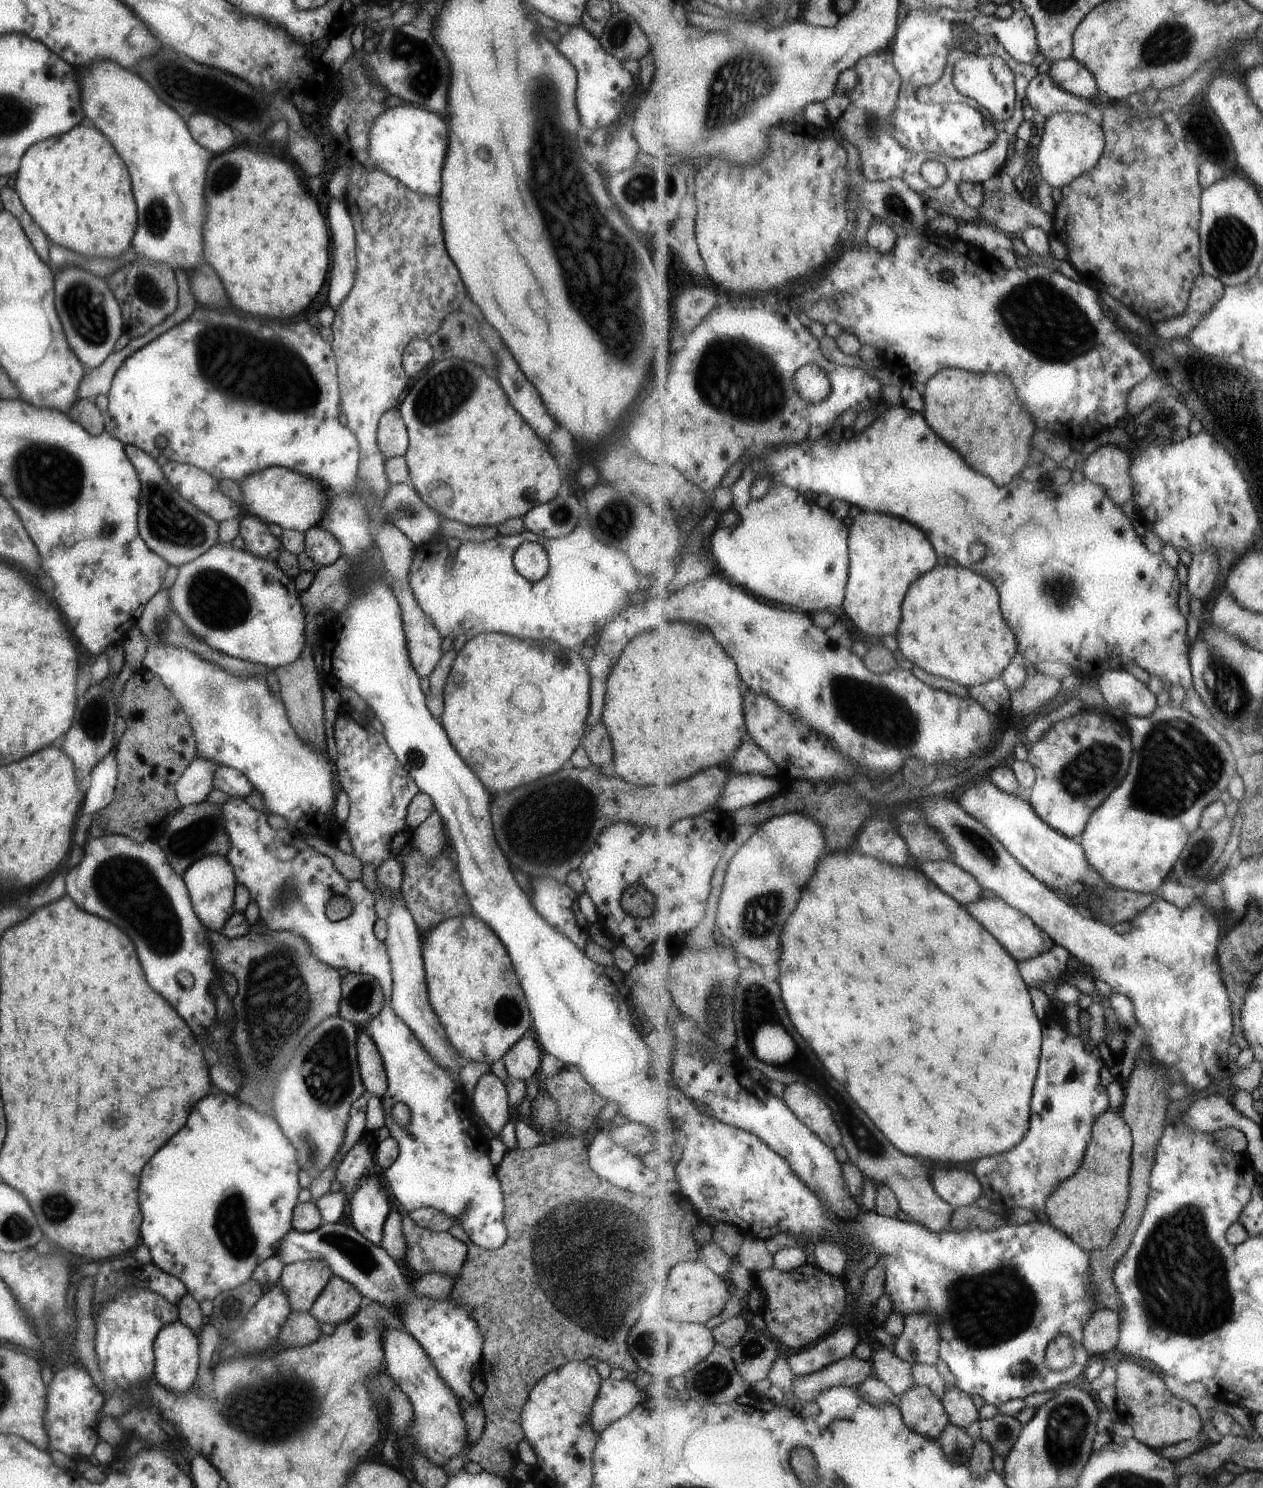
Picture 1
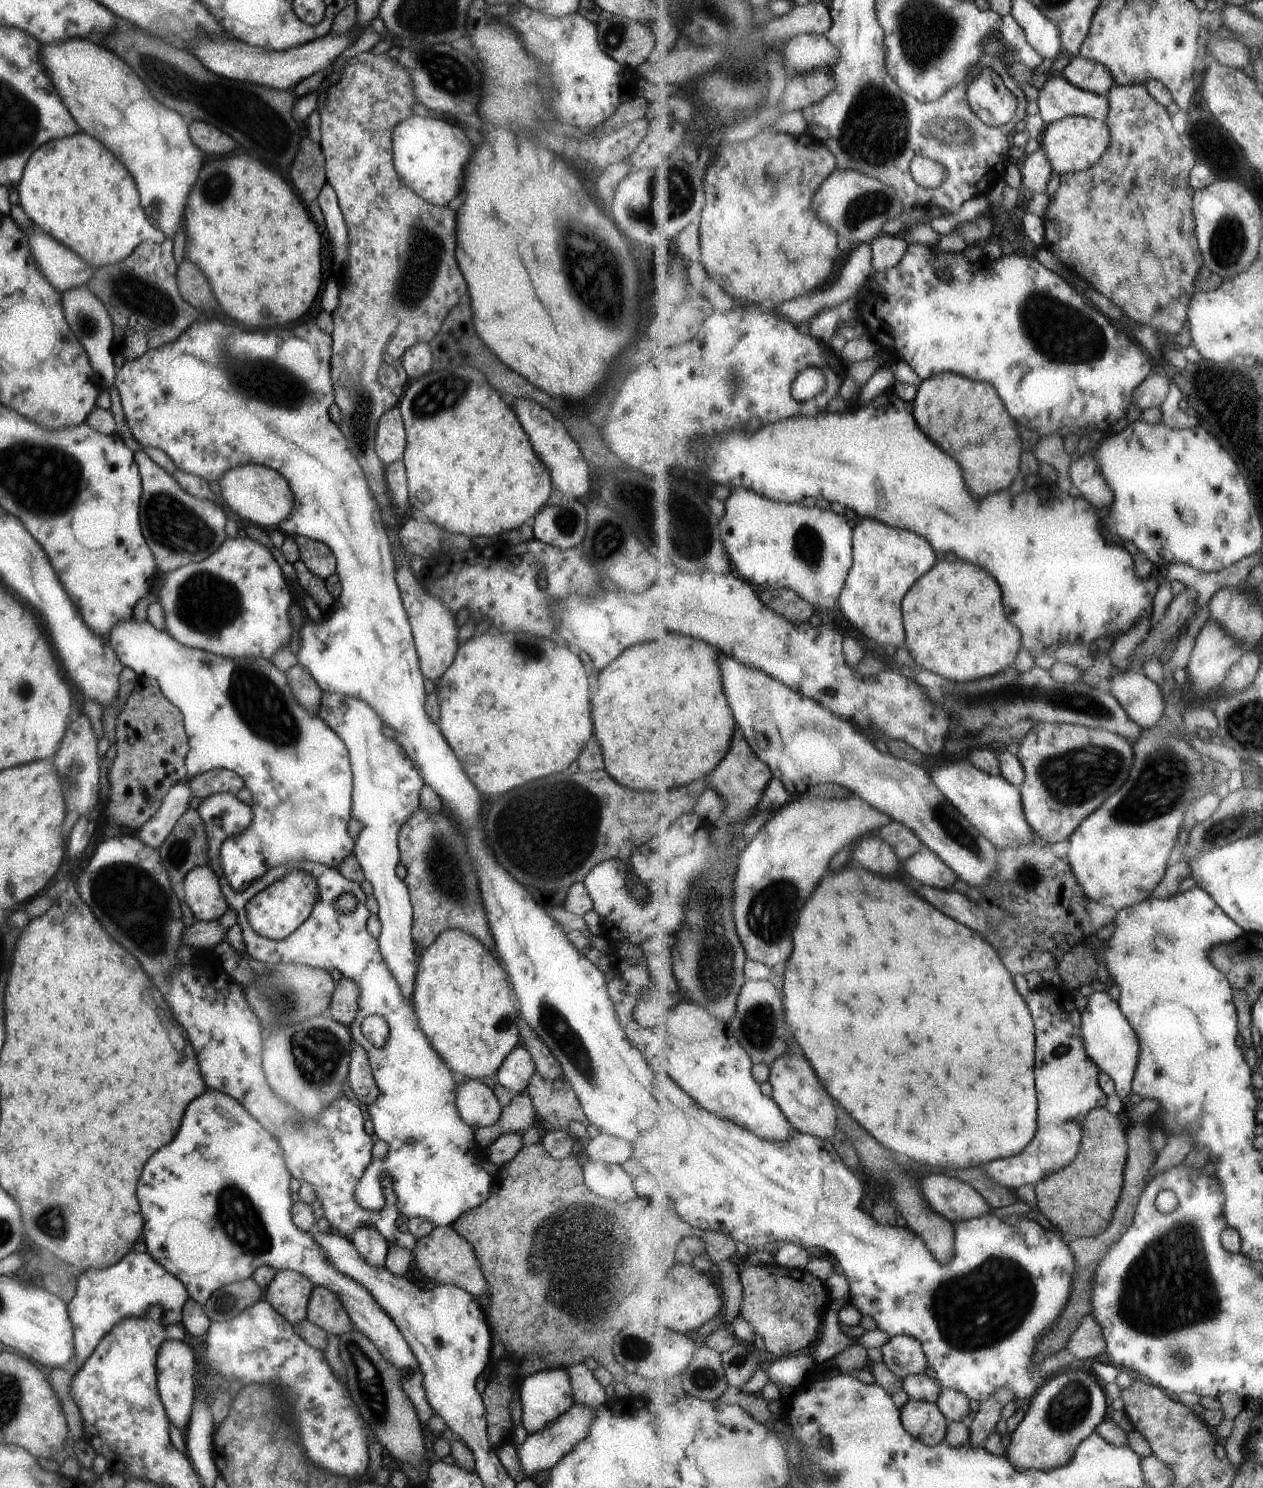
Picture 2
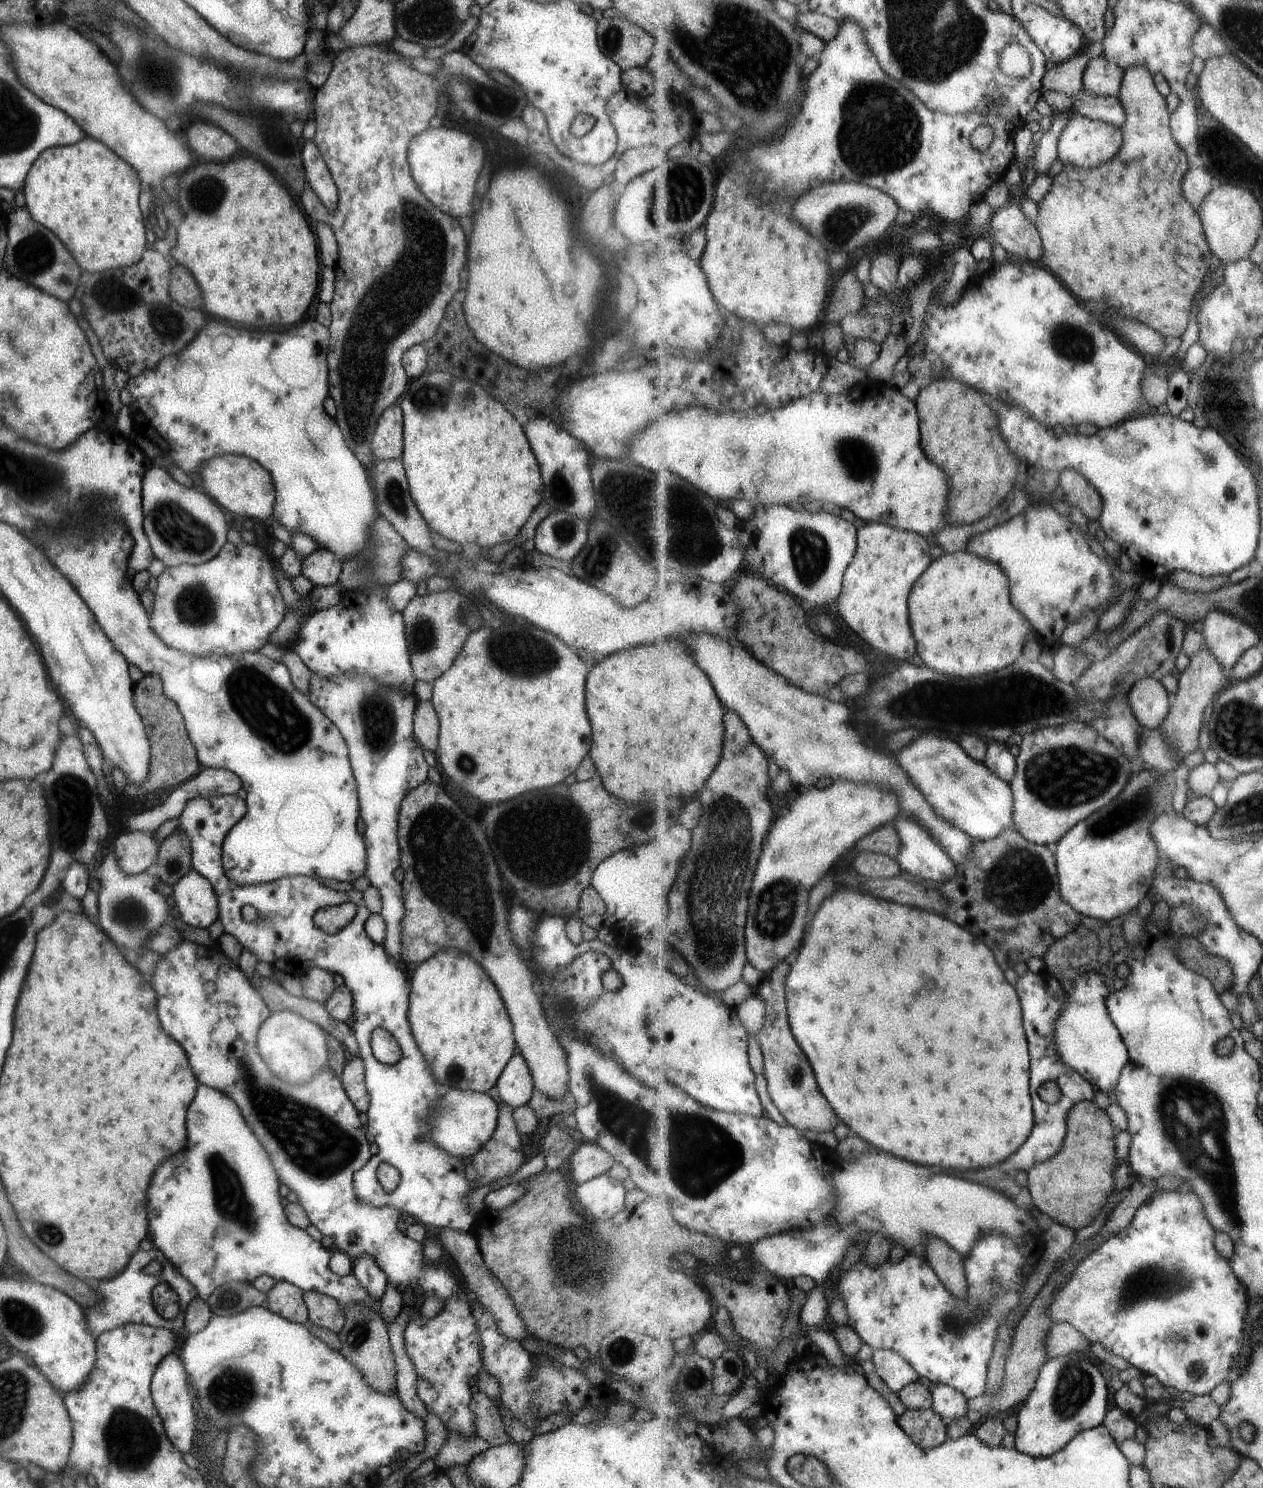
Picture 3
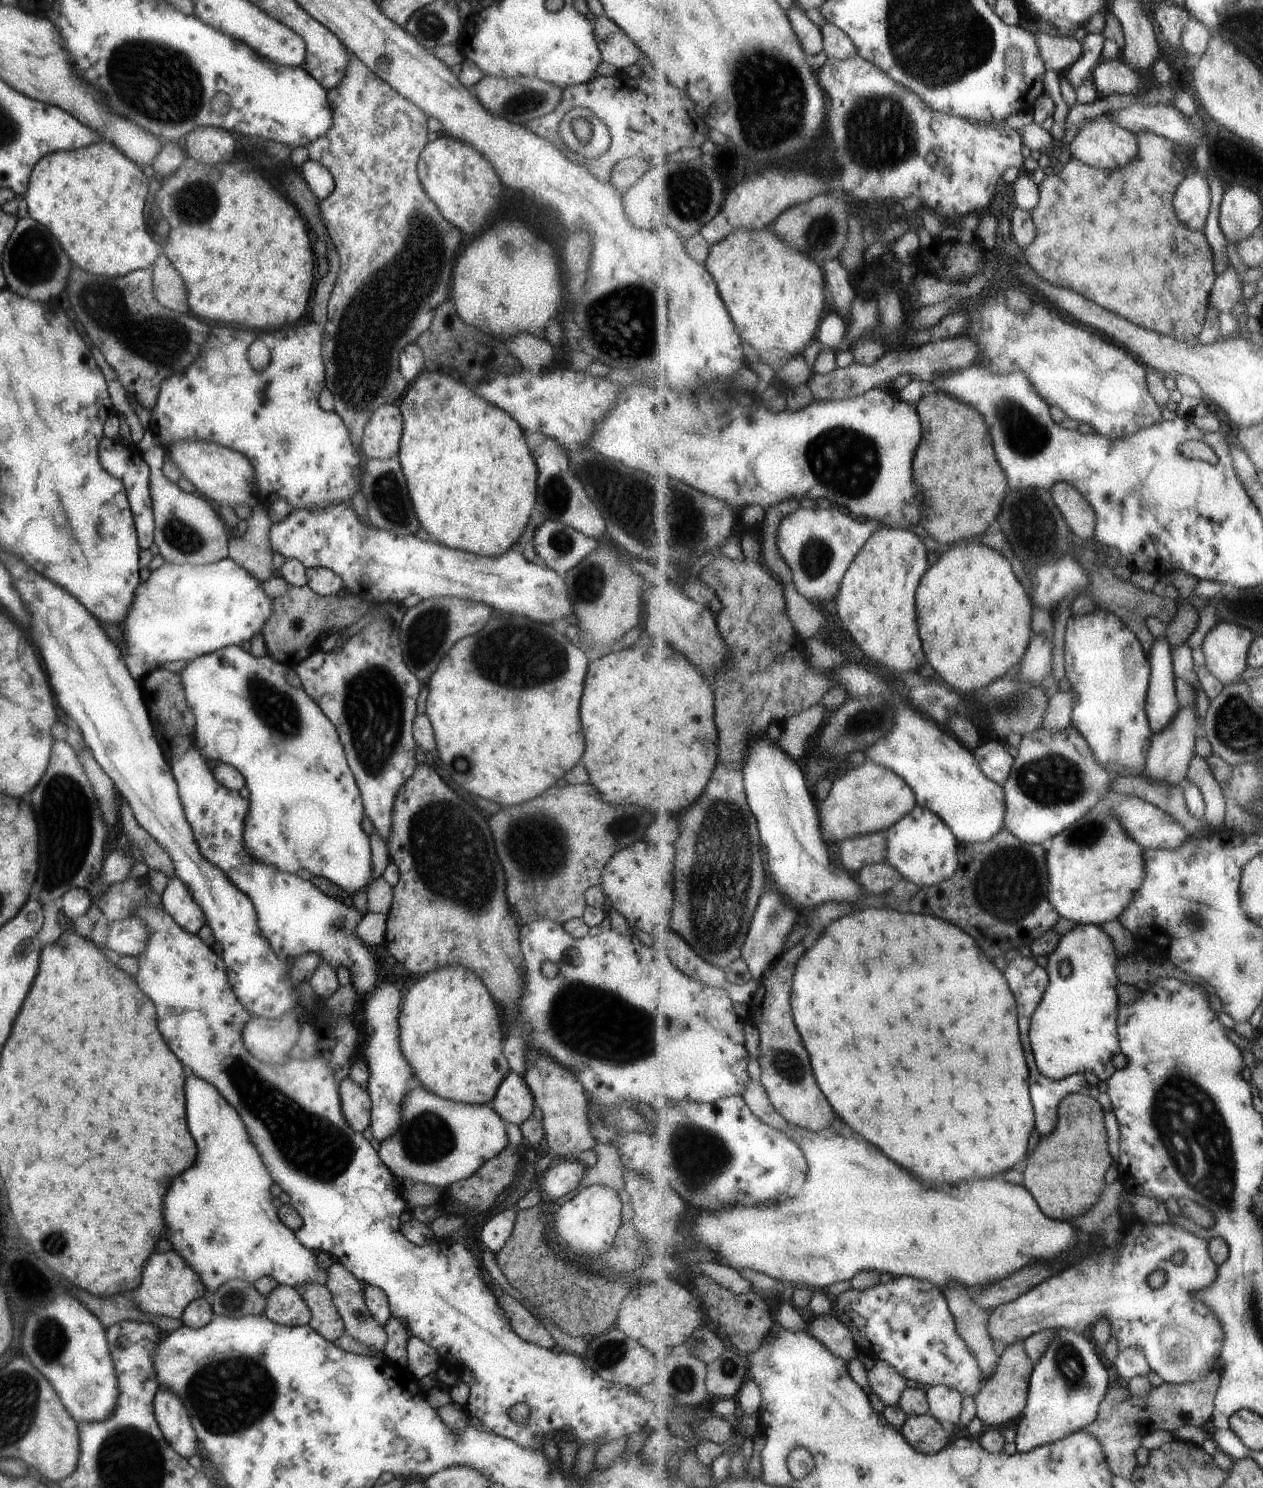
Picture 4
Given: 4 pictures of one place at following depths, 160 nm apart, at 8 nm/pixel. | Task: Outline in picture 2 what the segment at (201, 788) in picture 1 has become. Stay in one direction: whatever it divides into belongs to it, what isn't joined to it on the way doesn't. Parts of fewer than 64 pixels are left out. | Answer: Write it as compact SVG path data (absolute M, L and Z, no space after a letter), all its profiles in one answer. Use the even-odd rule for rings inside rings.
M189 778L176 782L162 798L159 808L135 831L143 844L157 849L169 834L181 813L187 810L192 792L187 784Z

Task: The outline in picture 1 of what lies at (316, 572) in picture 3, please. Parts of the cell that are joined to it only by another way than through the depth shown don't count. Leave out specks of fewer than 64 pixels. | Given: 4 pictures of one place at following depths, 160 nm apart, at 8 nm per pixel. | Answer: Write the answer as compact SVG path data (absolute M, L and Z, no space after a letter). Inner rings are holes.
M317 526L304 533L304 552L315 562L317 567L333 564L341 555L341 546L333 538L333 534L325 532Z

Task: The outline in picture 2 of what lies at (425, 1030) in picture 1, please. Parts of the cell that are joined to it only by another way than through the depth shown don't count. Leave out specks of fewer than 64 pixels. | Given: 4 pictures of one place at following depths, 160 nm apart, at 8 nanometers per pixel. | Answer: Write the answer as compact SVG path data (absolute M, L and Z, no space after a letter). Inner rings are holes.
M322 692L316 715L341 739L348 752L352 774L350 816L362 826L352 853L358 860L364 879L370 882L372 895L378 904L376 915L380 920L380 933L376 941L379 952L399 985L401 998L411 1003L418 963L410 933L412 904L407 887L395 875L395 869L400 862L398 832L418 808L418 792L424 784L404 756L403 749L393 739L381 735L382 720L365 701L343 693Z

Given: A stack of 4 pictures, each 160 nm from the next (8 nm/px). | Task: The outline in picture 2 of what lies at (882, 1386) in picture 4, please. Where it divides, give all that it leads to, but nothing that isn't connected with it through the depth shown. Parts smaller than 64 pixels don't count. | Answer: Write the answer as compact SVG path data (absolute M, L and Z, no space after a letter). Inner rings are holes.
M911 1335L890 1337L881 1347L882 1360L904 1380L911 1375L922 1375L930 1367L922 1342Z

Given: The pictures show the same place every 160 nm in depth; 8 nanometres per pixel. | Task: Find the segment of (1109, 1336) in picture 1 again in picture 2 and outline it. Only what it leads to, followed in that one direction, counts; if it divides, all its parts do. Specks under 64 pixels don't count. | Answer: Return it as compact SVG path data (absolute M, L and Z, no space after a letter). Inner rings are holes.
M1095 1315L1086 1316L1066 1346L1079 1360L1091 1360L1107 1353L1107 1341Z

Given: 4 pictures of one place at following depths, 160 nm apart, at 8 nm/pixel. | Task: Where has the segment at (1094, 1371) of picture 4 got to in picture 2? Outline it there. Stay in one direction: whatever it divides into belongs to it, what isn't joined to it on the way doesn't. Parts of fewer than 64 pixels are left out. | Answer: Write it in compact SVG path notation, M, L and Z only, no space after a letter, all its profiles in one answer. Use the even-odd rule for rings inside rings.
M1071 1369L1062 1375L1053 1376L1044 1387L1031 1400L1028 1411L1023 1420L1012 1433L1011 1444L1007 1448L1006 1456L1010 1463L1019 1471L1052 1471L1059 1467L1064 1467L1072 1462L1080 1444L1091 1436L1097 1426L1105 1420L1107 1416L1107 1404L1109 1397L1104 1388L1097 1384L1097 1377L1093 1372L1085 1370Z

